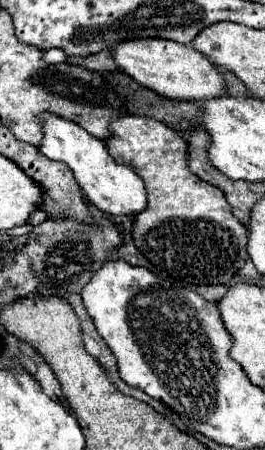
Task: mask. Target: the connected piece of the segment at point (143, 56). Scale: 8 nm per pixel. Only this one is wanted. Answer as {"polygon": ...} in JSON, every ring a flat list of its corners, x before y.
{"polygon":[[126,39,112,47,110,51,116,65,128,73,136,83,160,93,168,99,186,99,186,101,198,101,198,99,210,99,216,95,226,93,224,79,214,69,212,61,198,53,190,45,182,45,170,39]]}

